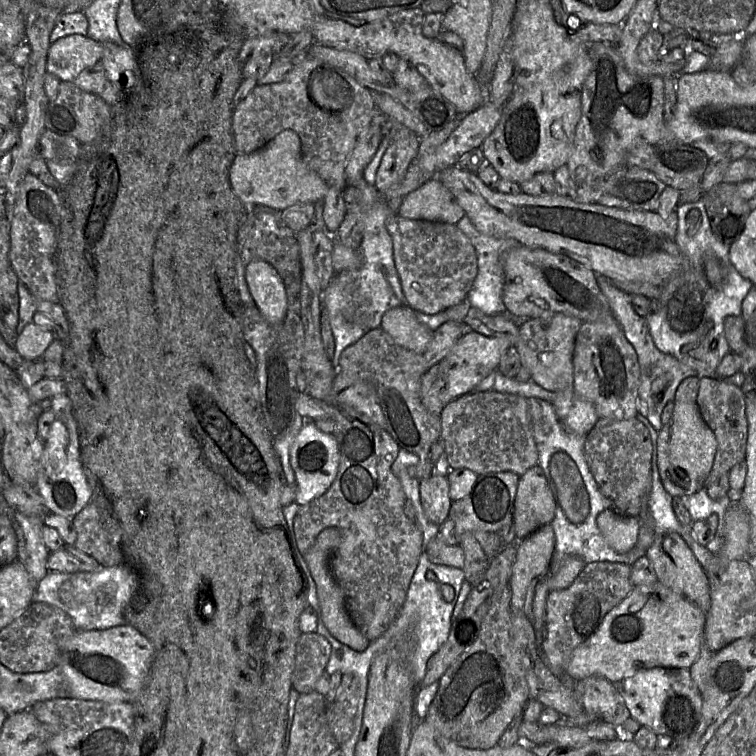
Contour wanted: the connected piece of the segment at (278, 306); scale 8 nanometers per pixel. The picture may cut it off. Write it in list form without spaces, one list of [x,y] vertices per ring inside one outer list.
[[[262,261],[246,266],[245,278],[253,300],[265,320],[274,327],[285,320],[288,297],[277,270]]]

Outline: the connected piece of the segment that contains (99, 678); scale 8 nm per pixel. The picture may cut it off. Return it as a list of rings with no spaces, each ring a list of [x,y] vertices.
[[[129,624],[105,630],[76,629],[61,641],[57,666],[64,674],[68,698],[132,702],[148,681],[155,655],[151,641]]]

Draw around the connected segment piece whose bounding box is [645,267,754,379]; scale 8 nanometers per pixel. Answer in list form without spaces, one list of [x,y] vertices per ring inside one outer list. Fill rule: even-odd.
[[[727,267],[726,281],[718,288],[710,287],[703,298],[703,323],[690,332],[677,332],[669,324],[668,309],[660,299],[651,299],[652,312],[645,318],[650,335],[656,347],[664,354],[669,354],[681,363],[696,371],[696,377],[717,378],[716,368],[730,352],[725,336],[725,319],[728,316],[742,315],[742,302],[754,284],[742,277],[733,267]]]

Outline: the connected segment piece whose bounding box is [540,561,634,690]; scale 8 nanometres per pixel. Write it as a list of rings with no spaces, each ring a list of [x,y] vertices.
[[[597,561],[586,564],[569,587],[548,593],[540,650],[549,669],[563,676],[563,682],[574,690],[576,682],[565,672],[570,655],[598,629],[606,614],[630,594],[634,587],[630,574],[631,566],[627,564]]]

